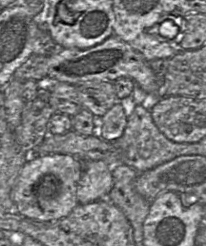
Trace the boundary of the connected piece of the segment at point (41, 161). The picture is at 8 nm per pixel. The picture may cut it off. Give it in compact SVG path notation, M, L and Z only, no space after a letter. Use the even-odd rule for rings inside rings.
M47 153L30 160L17 177L17 207L25 216L51 221L66 216L80 203L81 162L68 153Z

